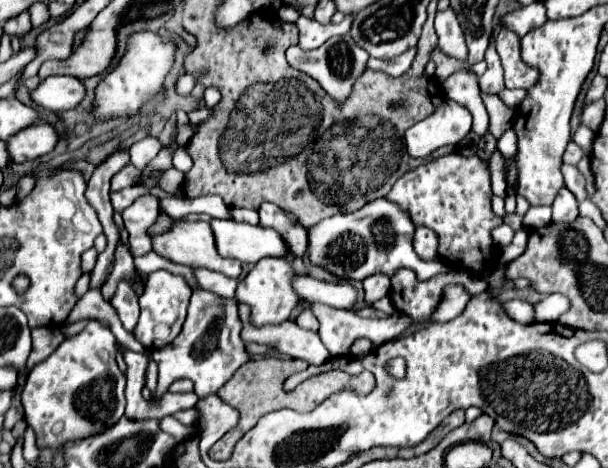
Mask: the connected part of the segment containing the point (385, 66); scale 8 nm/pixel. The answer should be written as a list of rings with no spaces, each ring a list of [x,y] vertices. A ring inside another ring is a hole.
[[[408,49],[408,53],[402,53],[400,57],[394,57],[392,61],[376,61],[376,59],[368,59],[368,69],[372,71],[384,71],[392,77],[400,77],[402,73],[408,71],[408,65],[412,65],[412,59],[416,55],[416,49]]]

